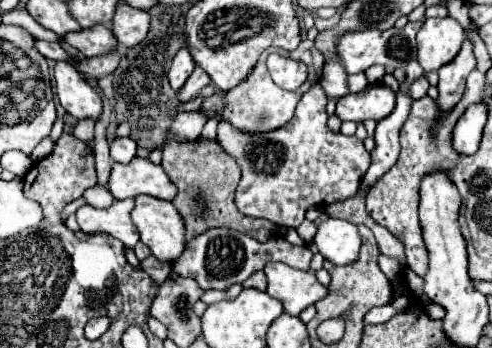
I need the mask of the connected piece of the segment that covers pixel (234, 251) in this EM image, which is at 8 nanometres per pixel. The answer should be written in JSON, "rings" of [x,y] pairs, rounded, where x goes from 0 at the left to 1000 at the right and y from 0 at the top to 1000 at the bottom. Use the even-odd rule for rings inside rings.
{"rings":[[[433,652],[421,658],[413,675],[392,681],[380,698],[376,733],[368,733],[368,744],[360,744],[360,756],[352,761],[352,779],[368,796],[392,796],[409,830],[461,830],[478,813],[494,813],[502,796],[510,796],[518,779],[530,779],[543,756],[551,750],[567,750],[579,756],[587,767],[600,773],[628,773],[628,750],[632,750],[636,727],[628,721],[628,710],[600,710],[591,698],[583,698],[575,681],[555,681],[539,698],[518,693],[514,681],[486,670],[478,658],[461,658],[461,652]]]}

